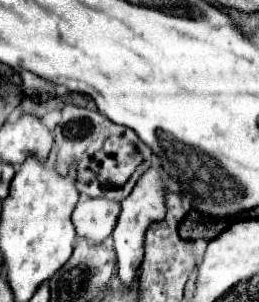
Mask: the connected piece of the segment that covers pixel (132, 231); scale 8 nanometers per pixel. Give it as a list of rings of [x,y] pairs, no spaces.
[[[150,168],[136,182],[130,196],[126,200],[122,200],[122,212],[118,216],[118,224],[116,224],[116,228],[112,232],[114,248],[116,248],[116,254],[118,254],[118,278],[120,278],[122,286],[130,286],[134,282],[138,266],[140,266],[142,256],[144,256],[144,234],[146,234],[148,226],[154,220],[162,220],[164,214],[166,214],[164,184],[162,184],[160,172],[156,168]]]

